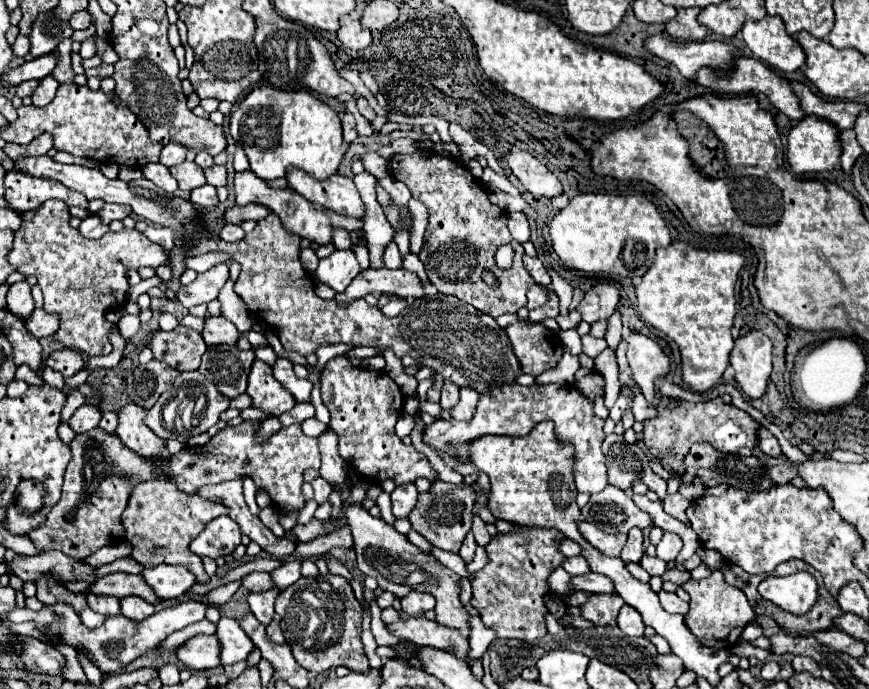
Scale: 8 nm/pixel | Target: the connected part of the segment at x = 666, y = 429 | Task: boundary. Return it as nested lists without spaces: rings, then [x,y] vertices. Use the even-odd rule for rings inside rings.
[[[664,398],[658,406],[658,416],[654,420],[644,422],[644,442],[648,448],[656,448],[662,466],[668,466],[672,474],[682,474],[682,458],[690,450],[694,442],[708,442],[720,452],[736,454],[740,448],[754,448],[758,444],[758,428],[756,422],[748,412],[736,408],[734,404],[724,404],[722,398],[714,398],[708,402],[692,404],[682,402],[676,408],[666,408],[668,398]]]

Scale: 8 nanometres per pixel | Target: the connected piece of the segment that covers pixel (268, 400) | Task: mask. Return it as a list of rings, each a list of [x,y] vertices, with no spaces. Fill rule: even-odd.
[[[254,360],[250,376],[248,376],[248,390],[252,398],[252,408],[258,408],[266,412],[268,416],[280,416],[282,412],[288,412],[294,408],[296,400],[274,380],[274,374],[268,364]]]

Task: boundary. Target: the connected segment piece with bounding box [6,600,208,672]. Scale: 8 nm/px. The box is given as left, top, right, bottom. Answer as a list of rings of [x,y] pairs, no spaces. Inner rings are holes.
[[[184,600],[184,602],[178,602],[170,608],[164,608],[160,612],[154,612],[152,616],[144,618],[142,622],[134,622],[134,620],[128,620],[124,618],[122,614],[118,616],[110,616],[106,618],[106,622],[102,624],[102,628],[98,630],[90,630],[86,628],[82,622],[80,622],[80,616],[74,614],[74,610],[66,604],[54,604],[54,606],[46,606],[44,610],[40,612],[34,612],[34,610],[28,610],[28,608],[14,608],[14,612],[8,612],[6,618],[12,620],[12,622],[28,622],[28,620],[34,620],[38,624],[38,628],[42,630],[44,624],[50,624],[52,630],[50,630],[50,636],[52,634],[58,634],[60,636],[60,642],[64,644],[70,644],[74,648],[84,648],[86,654],[90,656],[90,660],[100,668],[100,672],[116,672],[118,668],[130,664],[132,660],[136,660],[138,656],[142,656],[144,652],[152,650],[154,646],[158,646],[164,638],[168,638],[172,632],[176,630],[182,630],[194,622],[200,622],[204,620],[204,614],[206,614],[206,604],[204,602],[196,602],[196,600]],[[54,614],[60,614],[64,620],[62,622],[56,622],[54,620]]]

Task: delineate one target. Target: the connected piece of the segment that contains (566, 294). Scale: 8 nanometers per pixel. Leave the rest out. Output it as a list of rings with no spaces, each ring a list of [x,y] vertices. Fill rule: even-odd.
[[[548,266],[548,272],[550,272],[550,276],[552,276],[550,288],[556,290],[556,294],[558,294],[558,298],[560,298],[560,314],[566,314],[566,312],[568,312],[568,306],[570,306],[570,300],[572,300],[572,286],[570,286],[564,278],[560,278],[554,268]]]

